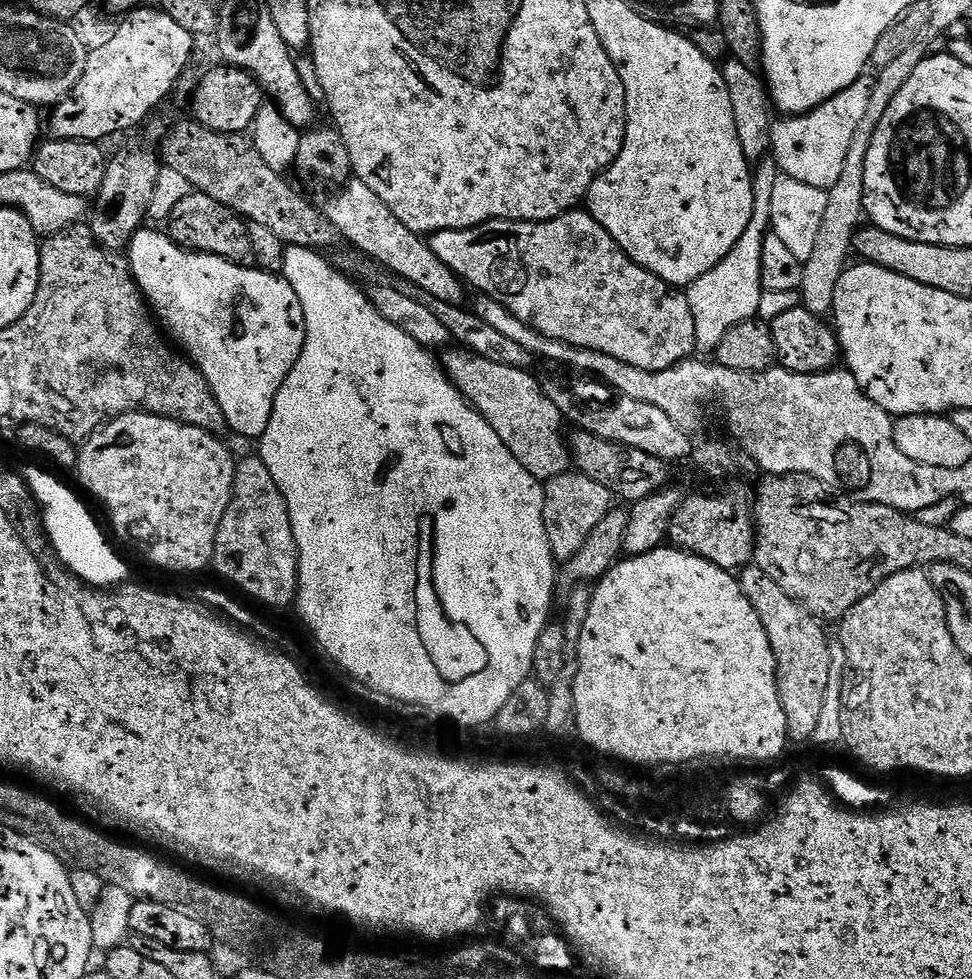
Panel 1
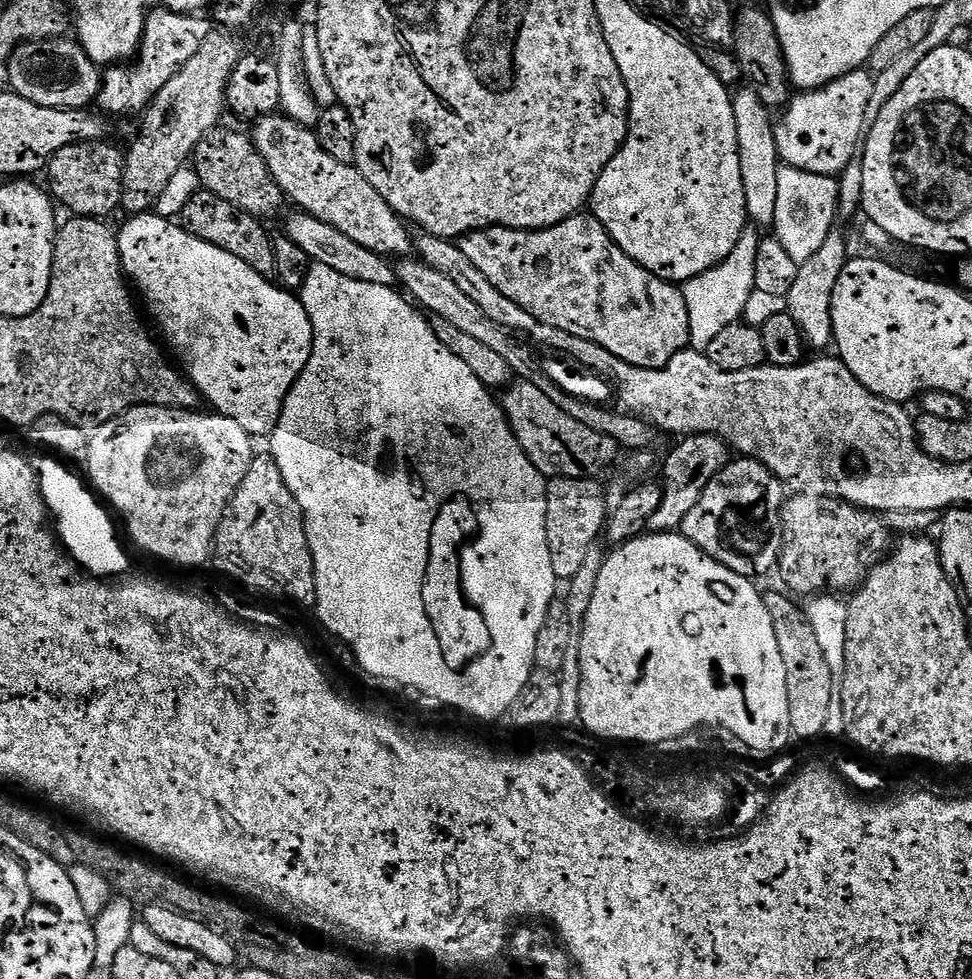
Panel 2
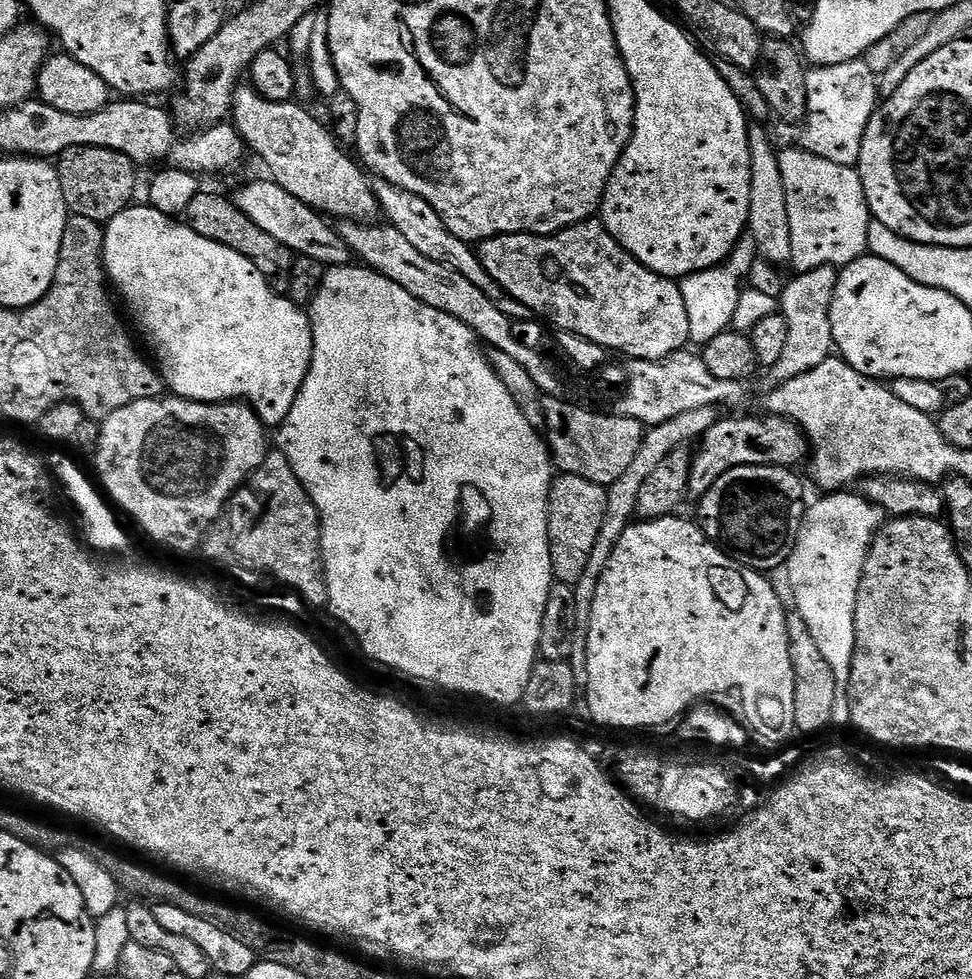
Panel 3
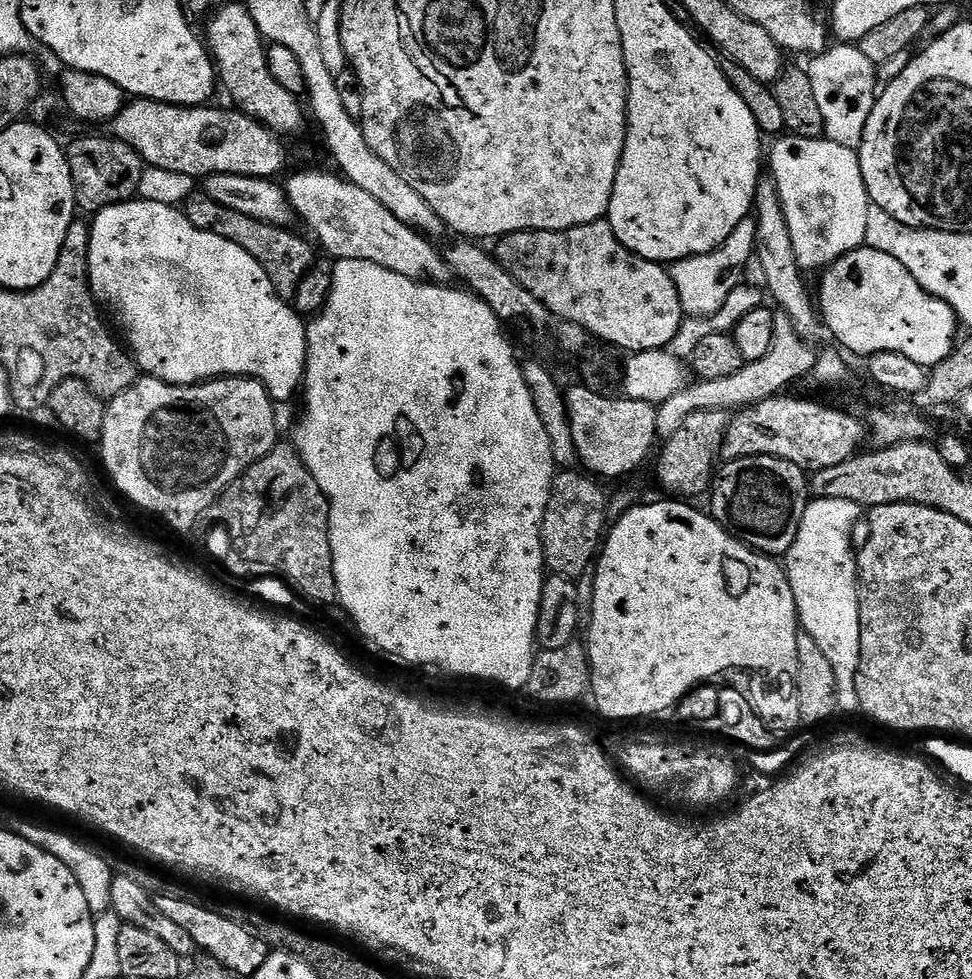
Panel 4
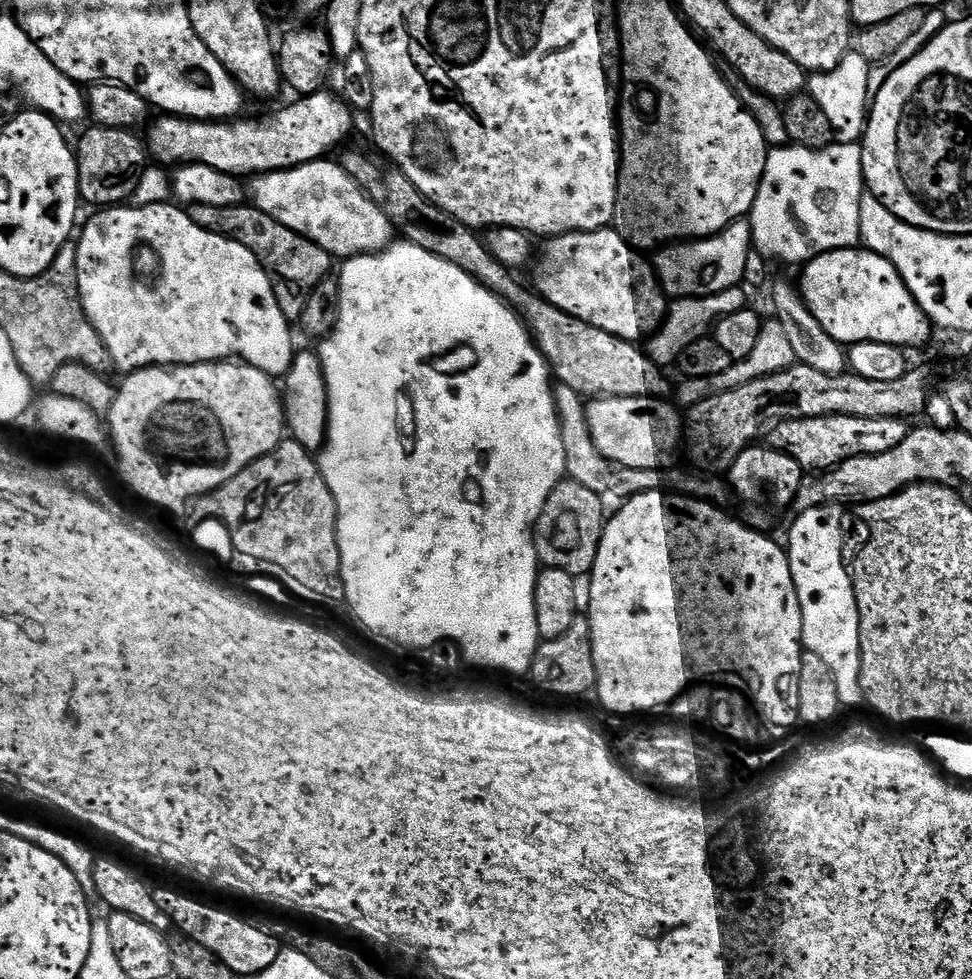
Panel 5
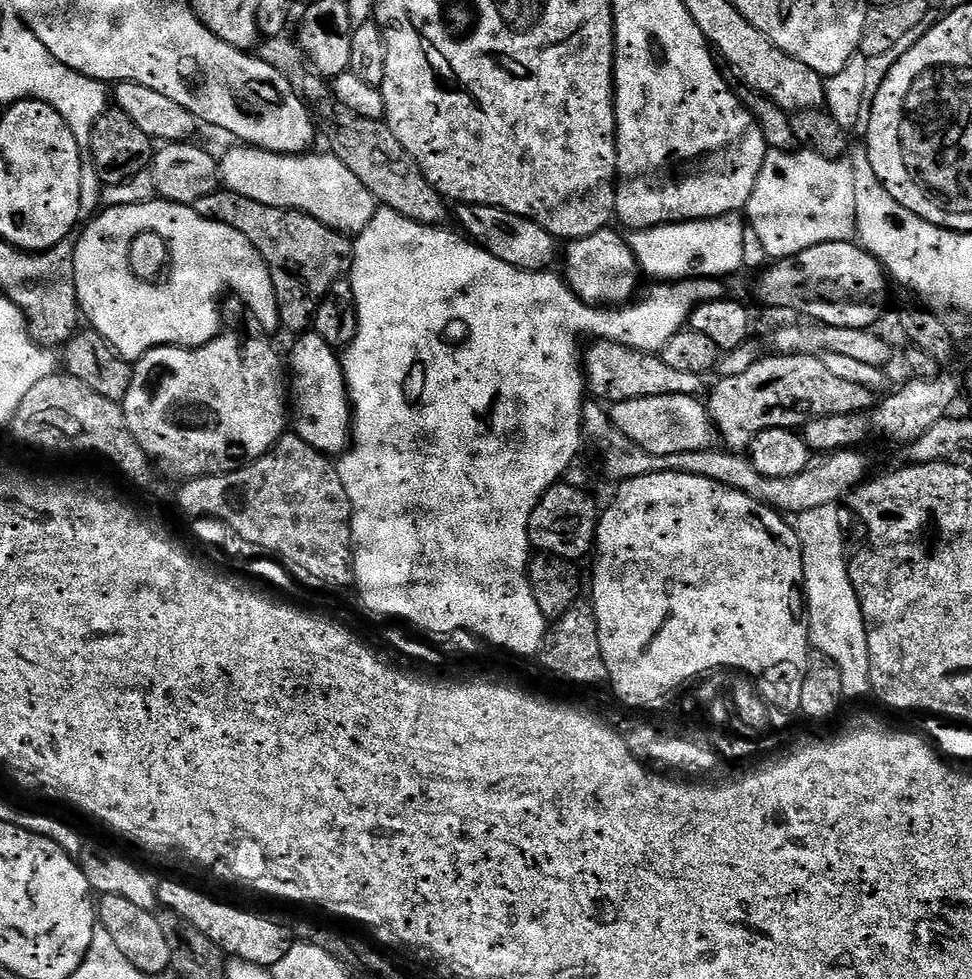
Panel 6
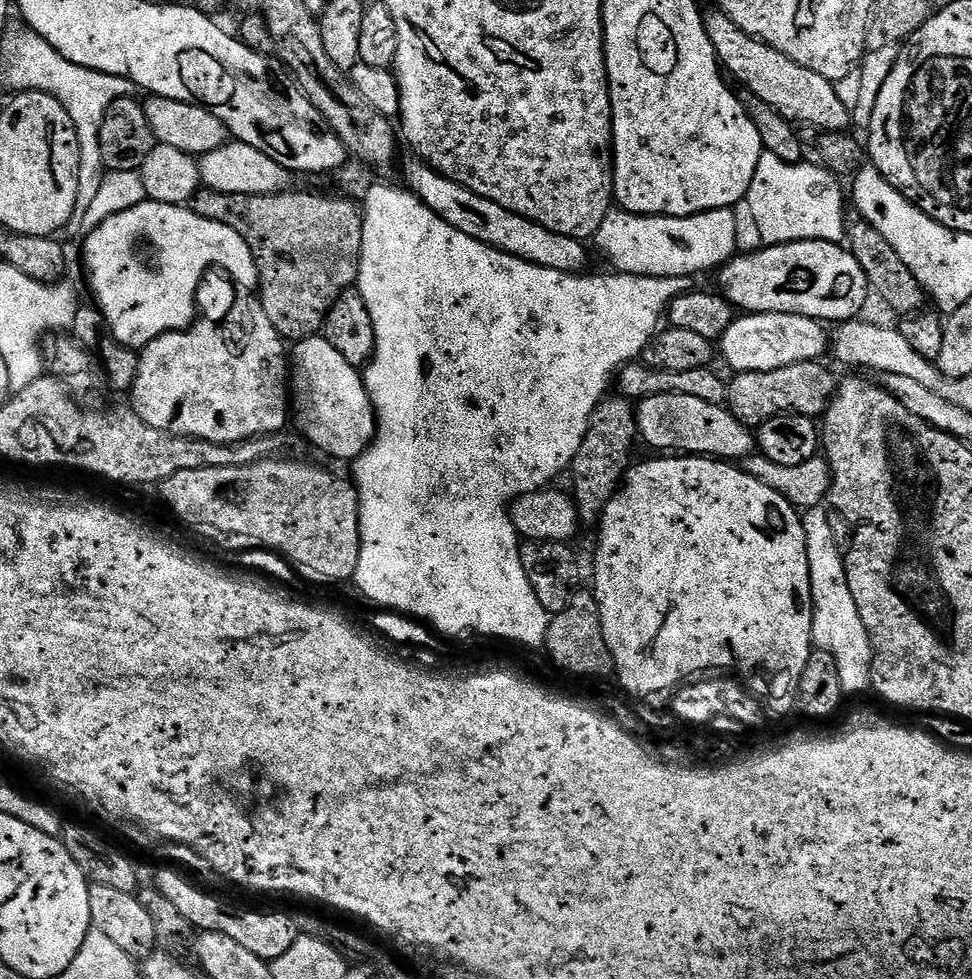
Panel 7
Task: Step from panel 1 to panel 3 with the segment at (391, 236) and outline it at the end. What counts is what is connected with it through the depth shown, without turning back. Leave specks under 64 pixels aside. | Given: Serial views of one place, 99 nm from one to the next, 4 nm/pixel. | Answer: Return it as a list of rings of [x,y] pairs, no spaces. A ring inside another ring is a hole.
[[[244,82],[237,87],[232,99],[230,120],[236,125],[245,145],[251,151],[253,148],[260,155],[261,162],[268,167],[267,175],[275,180],[278,186],[282,186],[282,190],[286,190],[294,198],[306,202],[306,206],[316,209],[325,217],[337,216],[337,221],[340,222],[355,220],[358,224],[371,225],[373,222],[379,221],[382,216],[380,203],[377,202],[376,196],[372,192],[369,177],[355,159],[352,161],[344,153],[347,151],[331,131],[323,123],[320,125],[303,106],[305,105],[300,102],[273,102],[262,98],[262,94],[258,94],[258,90],[253,88],[251,83]]]

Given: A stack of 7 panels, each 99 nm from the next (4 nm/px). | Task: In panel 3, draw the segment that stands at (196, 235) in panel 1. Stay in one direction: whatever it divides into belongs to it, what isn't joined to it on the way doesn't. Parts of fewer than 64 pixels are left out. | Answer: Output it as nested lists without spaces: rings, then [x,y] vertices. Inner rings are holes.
[[[197,191],[188,204],[186,223],[202,238],[210,238],[214,242],[232,248],[238,254],[250,258],[250,262],[254,262],[254,266],[258,266],[258,270],[270,281],[277,292],[287,293],[288,283],[292,277],[294,253],[286,246],[282,246],[282,242],[278,242],[278,238],[270,238],[270,234],[266,234],[266,230],[261,230],[255,222],[250,222],[250,218],[246,218],[246,214],[242,214],[242,210],[238,210],[236,203],[229,197],[227,200],[226,197],[219,196],[216,192]]]

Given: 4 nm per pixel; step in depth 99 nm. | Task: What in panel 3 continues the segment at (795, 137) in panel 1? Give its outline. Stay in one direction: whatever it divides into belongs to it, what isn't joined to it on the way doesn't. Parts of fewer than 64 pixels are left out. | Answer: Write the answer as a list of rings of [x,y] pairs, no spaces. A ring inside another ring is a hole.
[[[863,58],[847,60],[841,64],[813,67],[806,78],[808,115],[802,121],[804,133],[801,134],[800,140],[798,140],[799,147],[806,152],[814,153],[815,156],[825,156],[827,160],[837,160],[839,164],[859,165],[866,126],[878,107],[877,79],[877,73],[872,72],[870,66],[866,66]]]

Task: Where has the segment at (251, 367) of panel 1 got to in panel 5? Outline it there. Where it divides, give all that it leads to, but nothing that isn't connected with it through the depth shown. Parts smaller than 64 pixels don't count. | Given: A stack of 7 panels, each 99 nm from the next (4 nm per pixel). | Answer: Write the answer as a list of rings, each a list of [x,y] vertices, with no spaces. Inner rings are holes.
[[[175,203],[151,204],[150,206],[108,206],[83,228],[76,244],[76,261],[78,262],[78,290],[80,301],[102,342],[108,351],[108,359],[113,365],[121,368],[121,373],[137,372],[139,368],[155,368],[174,364],[205,364],[211,360],[230,360],[239,358],[244,363],[254,366],[273,378],[283,377],[292,365],[294,347],[292,348],[293,325],[282,314],[282,306],[278,302],[276,292],[272,288],[272,280],[266,270],[254,258],[246,246],[234,242],[229,236],[219,236],[192,221],[191,215],[183,207]]]

